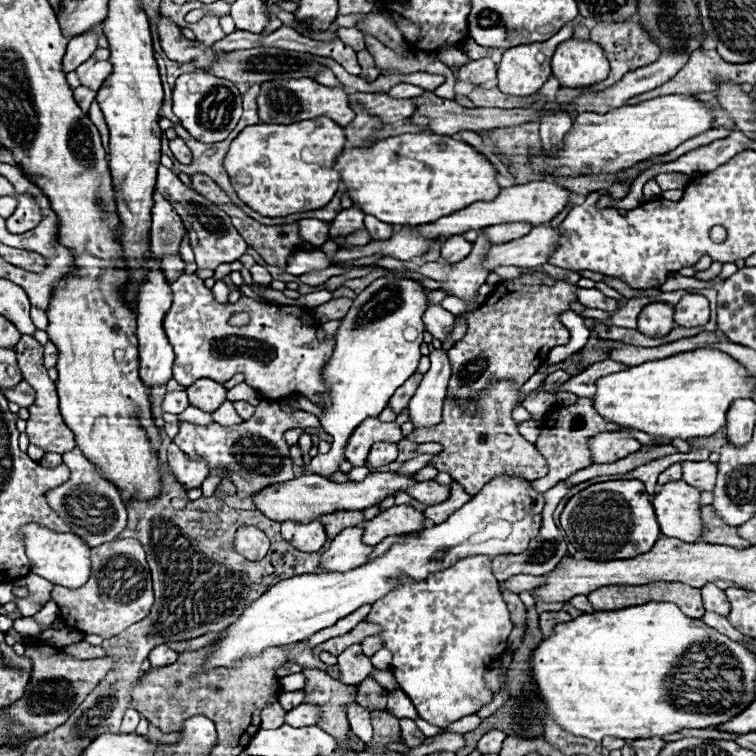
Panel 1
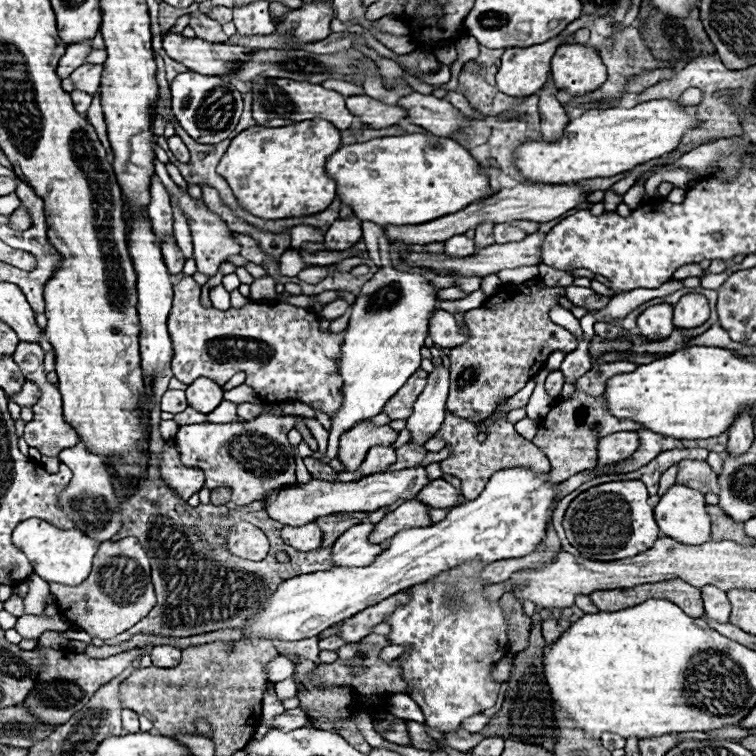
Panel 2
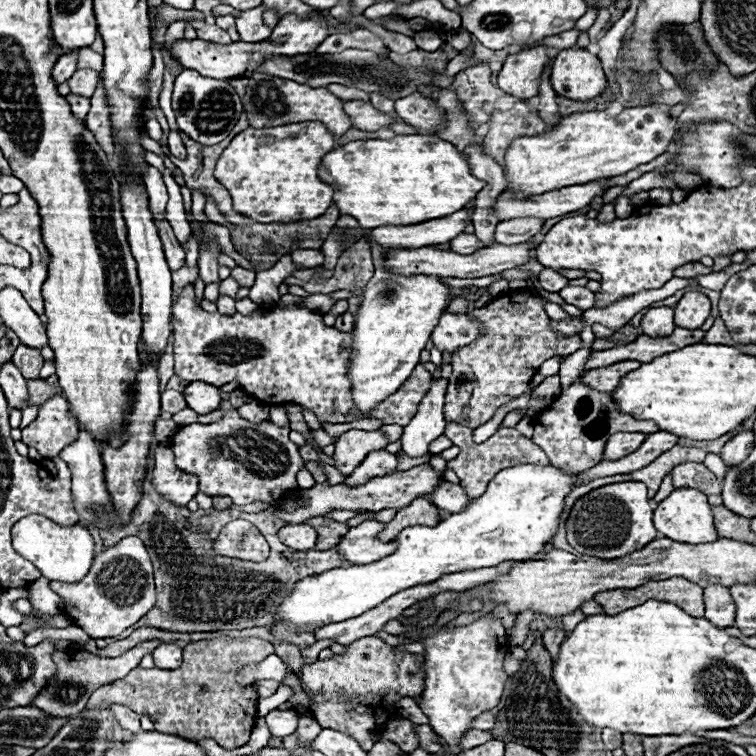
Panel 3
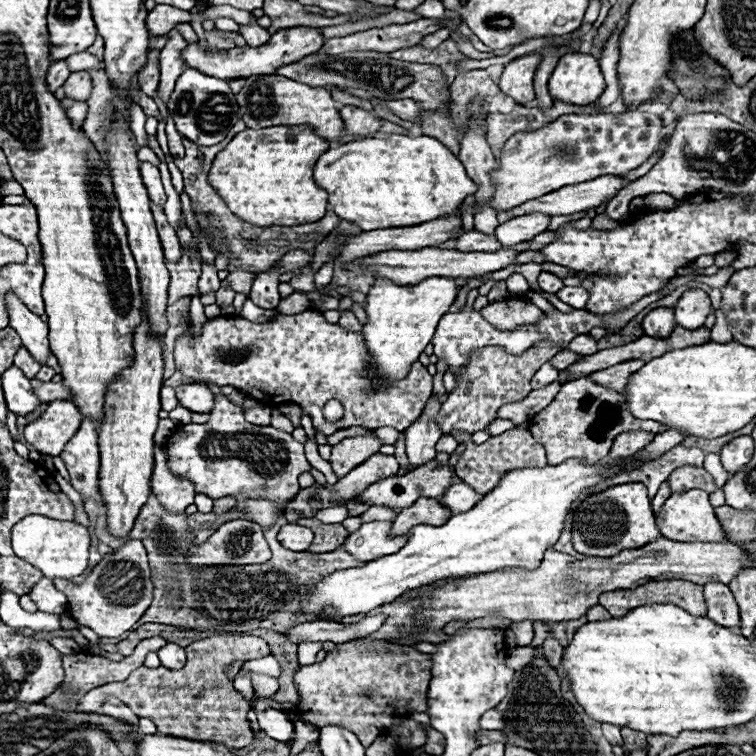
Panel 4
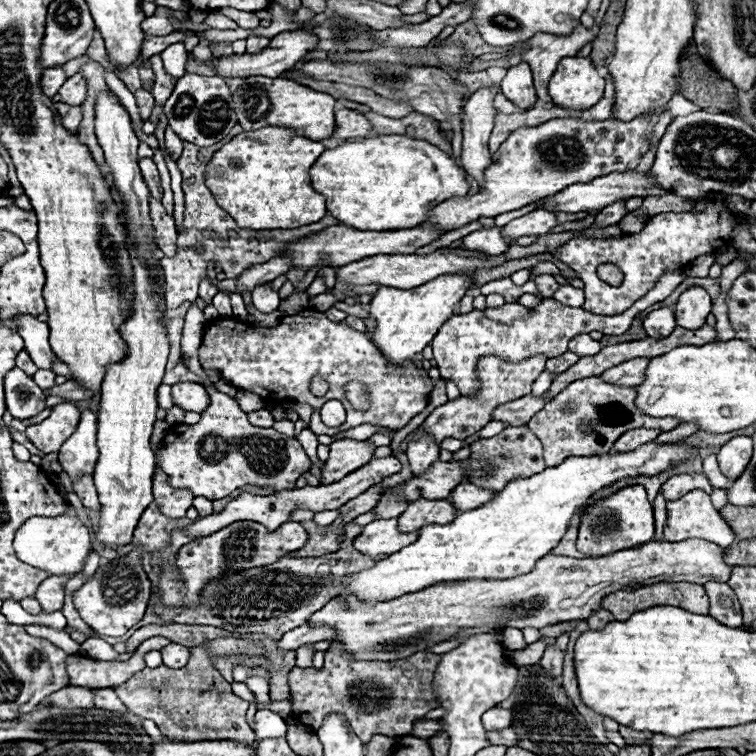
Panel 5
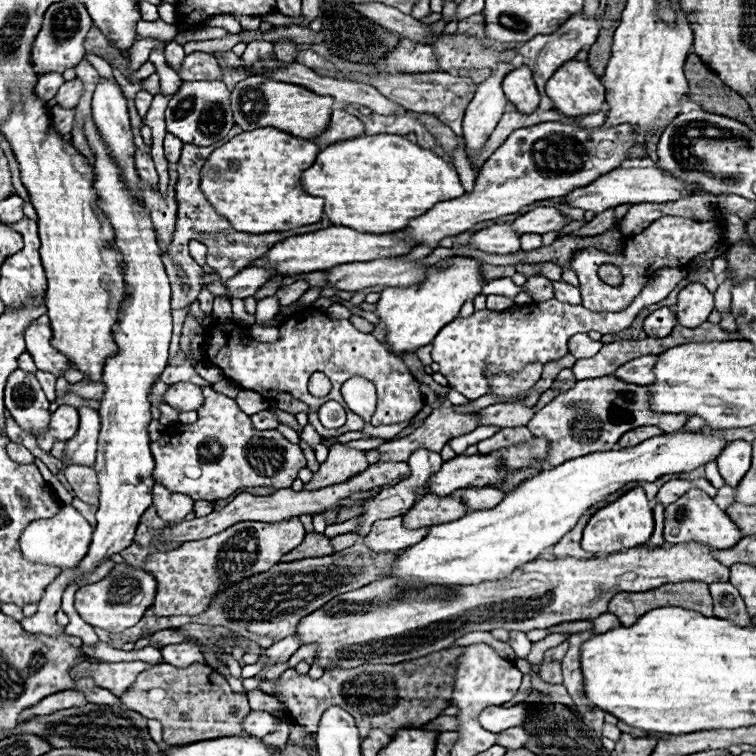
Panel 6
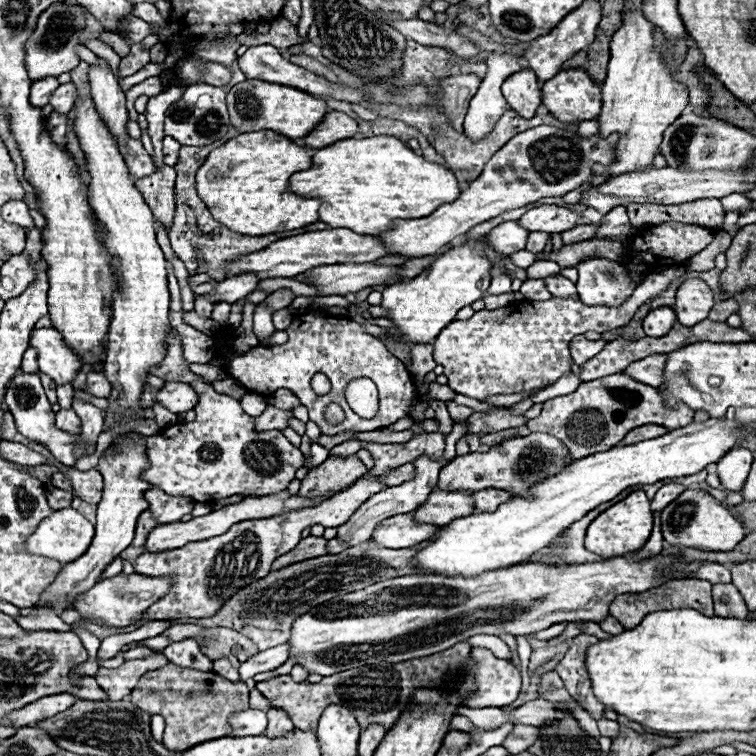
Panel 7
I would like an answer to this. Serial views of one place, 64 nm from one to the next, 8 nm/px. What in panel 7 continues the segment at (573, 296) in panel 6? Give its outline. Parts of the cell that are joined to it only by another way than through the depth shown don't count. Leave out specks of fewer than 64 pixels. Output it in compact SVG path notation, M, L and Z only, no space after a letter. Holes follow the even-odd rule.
M556 274L556 276L548 276L544 278L544 284L548 286L548 290L554 294L554 296L572 296L576 294L576 284L570 282L568 278L564 278L562 274Z

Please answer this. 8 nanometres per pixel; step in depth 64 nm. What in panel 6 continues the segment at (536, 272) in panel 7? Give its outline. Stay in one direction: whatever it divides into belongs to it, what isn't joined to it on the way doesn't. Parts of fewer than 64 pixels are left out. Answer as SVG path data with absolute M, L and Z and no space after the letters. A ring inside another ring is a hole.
M552 262L539 264L539 275L549 278L550 280L562 280L562 271L559 266Z

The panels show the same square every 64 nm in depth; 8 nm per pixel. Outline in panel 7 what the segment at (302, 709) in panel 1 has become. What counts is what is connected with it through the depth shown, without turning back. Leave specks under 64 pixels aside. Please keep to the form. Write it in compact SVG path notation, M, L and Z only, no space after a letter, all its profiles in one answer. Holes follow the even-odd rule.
M242 710L242 712L234 712L230 718L230 728L232 732L228 734L230 738L242 738L242 736L256 736L262 734L268 726L268 718L266 712L262 710Z

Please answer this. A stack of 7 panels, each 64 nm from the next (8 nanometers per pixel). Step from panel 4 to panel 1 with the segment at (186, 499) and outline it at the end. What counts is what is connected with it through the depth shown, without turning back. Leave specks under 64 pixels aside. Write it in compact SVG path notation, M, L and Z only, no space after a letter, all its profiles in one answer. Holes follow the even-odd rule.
M176 444L168 446L168 470L182 488L200 488L208 476L208 466L202 460L190 460Z

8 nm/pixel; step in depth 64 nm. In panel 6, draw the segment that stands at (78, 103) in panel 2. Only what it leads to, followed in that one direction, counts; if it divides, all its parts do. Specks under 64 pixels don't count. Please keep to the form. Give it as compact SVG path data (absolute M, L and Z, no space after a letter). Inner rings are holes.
M54 106L50 110L50 116L52 116L52 126L58 134L68 134L72 130L72 124L74 124L74 110L64 110L60 106Z

